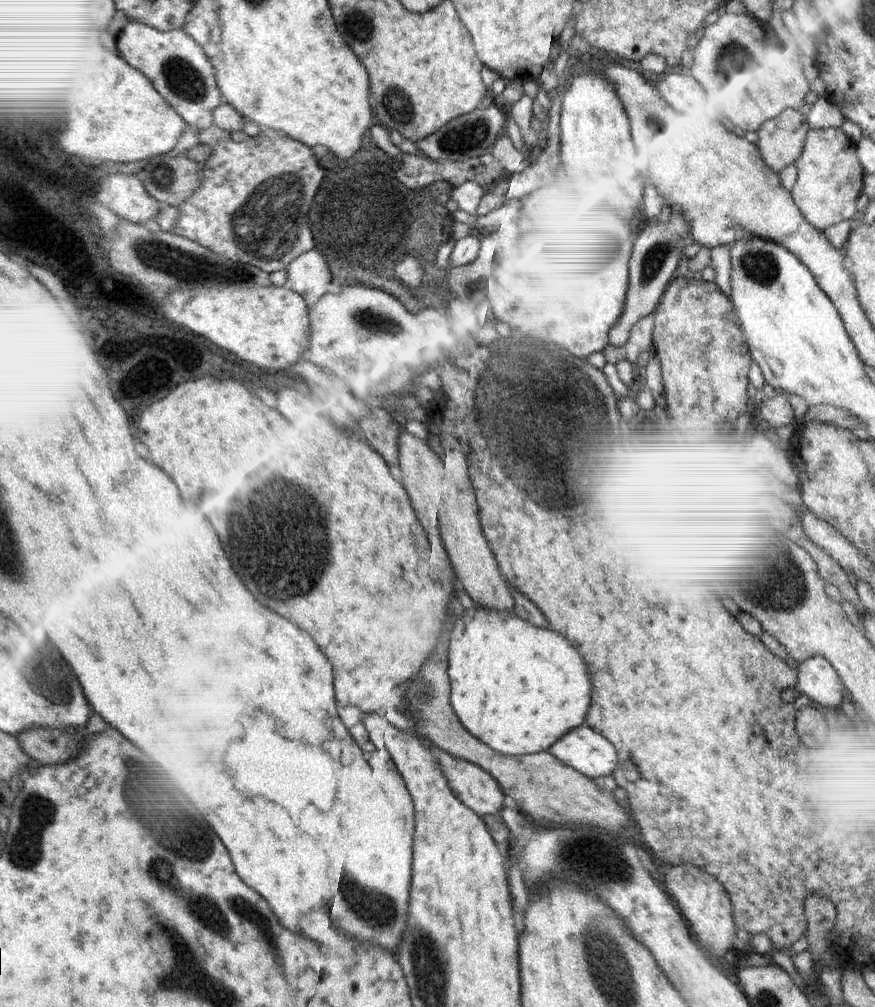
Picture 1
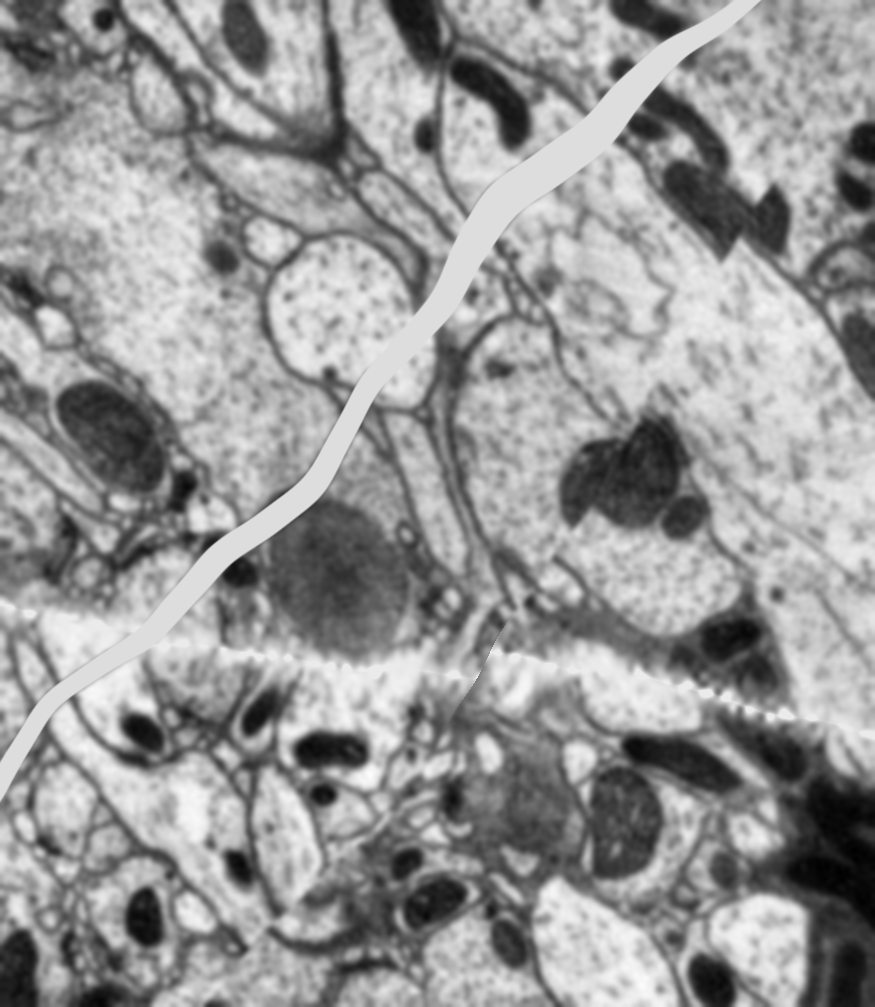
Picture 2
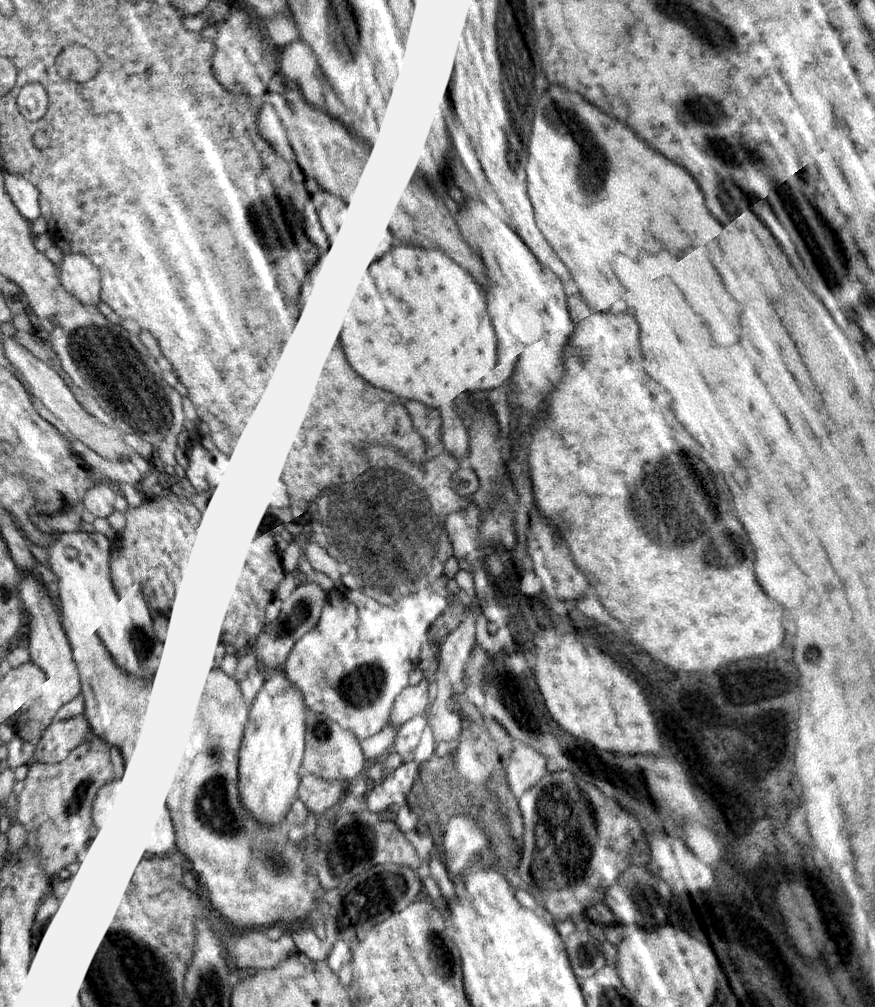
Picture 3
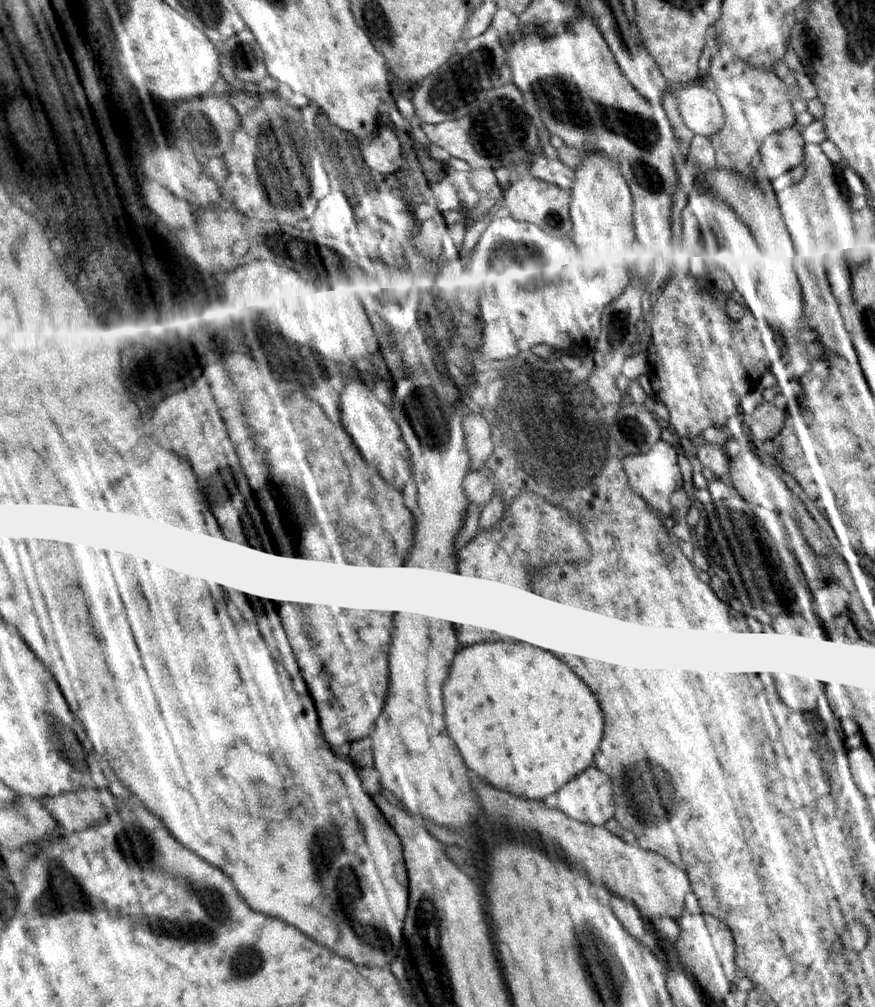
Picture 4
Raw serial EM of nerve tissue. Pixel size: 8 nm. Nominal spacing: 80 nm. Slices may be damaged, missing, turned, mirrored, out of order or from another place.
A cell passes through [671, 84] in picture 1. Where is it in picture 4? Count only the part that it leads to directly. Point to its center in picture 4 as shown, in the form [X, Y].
[701, 108]

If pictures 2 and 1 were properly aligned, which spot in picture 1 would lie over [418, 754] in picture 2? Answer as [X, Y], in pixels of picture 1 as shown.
[463, 294]

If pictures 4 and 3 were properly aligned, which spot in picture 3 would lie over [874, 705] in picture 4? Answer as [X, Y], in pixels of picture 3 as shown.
[6, 254]

